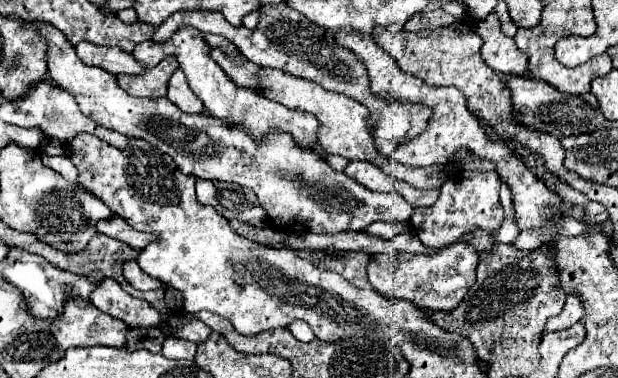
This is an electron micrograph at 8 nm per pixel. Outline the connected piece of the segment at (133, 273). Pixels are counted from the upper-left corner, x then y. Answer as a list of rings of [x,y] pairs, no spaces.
[[[127,261],[127,263],[125,263],[125,279],[127,279],[135,289],[139,289],[139,291],[157,289],[157,285],[161,285],[161,281],[145,275],[145,273],[139,269],[137,261]]]

